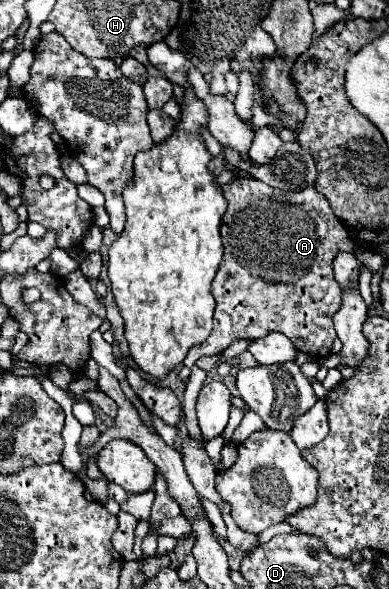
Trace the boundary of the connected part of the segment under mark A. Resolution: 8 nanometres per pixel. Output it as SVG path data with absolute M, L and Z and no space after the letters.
M235 178L231 184L223 186L223 194L227 198L227 212L223 214L221 222L221 238L223 238L223 260L213 280L213 296L215 296L215 316L213 316L213 332L207 336L205 342L191 347L183 364L191 369L191 376L185 388L185 426L189 430L189 436L195 444L203 446L201 430L195 416L195 400L197 390L205 384L207 372L197 368L196 362L203 356L215 356L229 348L235 340L257 340L267 336L271 330L279 330L285 336L291 338L297 350L315 356L325 358L331 354L333 340L337 338L333 328L333 314L341 306L341 288L337 280L333 278L333 258L341 250L351 252L353 240L349 238L349 232L343 228L339 218L331 212L331 206L327 204L327 198L315 188L305 188L301 192L285 192L279 188L271 188L255 178Z

